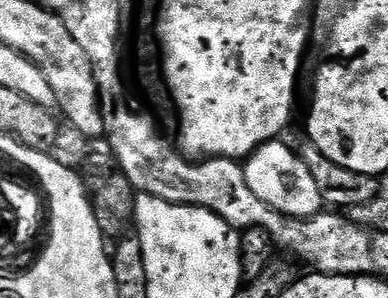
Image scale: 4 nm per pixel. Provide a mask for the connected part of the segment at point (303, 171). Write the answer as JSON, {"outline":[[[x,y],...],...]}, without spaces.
{"outline":[[[272,141],[261,145],[252,155],[248,155],[243,163],[245,181],[249,181],[249,189],[265,201],[277,213],[287,215],[291,219],[314,219],[316,215],[324,210],[325,204],[323,194],[313,179],[313,173],[297,157],[295,151],[282,143],[282,141]]]}

